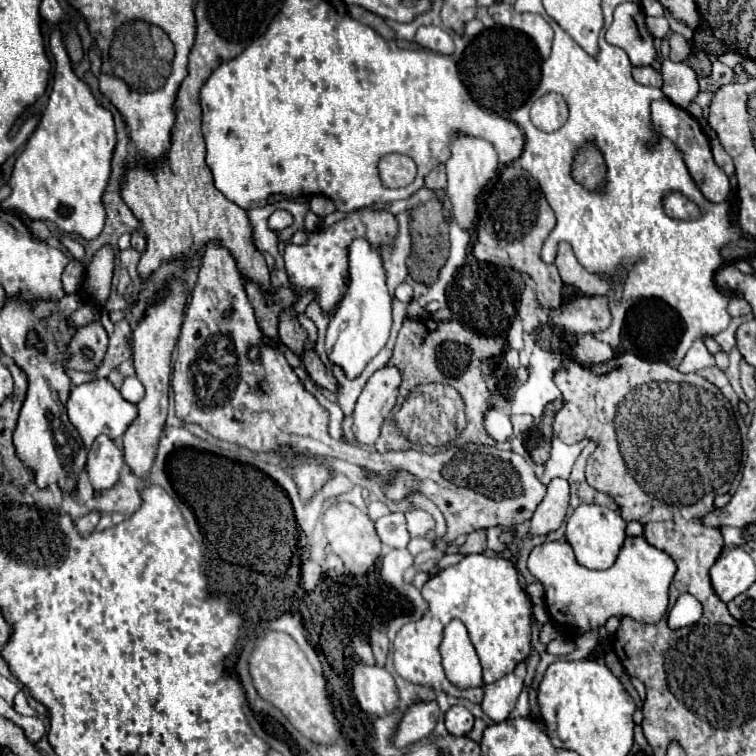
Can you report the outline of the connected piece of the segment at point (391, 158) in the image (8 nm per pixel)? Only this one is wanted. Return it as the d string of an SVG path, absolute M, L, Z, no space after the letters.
M388 154L378 164L380 180L386 188L408 186L416 176L416 164L410 156L404 154Z

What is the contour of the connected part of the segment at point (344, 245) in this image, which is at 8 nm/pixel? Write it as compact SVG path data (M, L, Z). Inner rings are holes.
M360 208L350 212L346 218L334 222L330 228L322 232L310 232L308 242L302 246L286 244L284 248L284 268L288 274L288 280L308 292L316 292L320 310L324 314L332 314L340 300L344 298L344 292L348 290L348 244L356 236L364 236L370 244L376 244L376 248L382 250L382 246L392 246L394 238L398 234L398 222L392 212L386 208L374 210L374 208Z

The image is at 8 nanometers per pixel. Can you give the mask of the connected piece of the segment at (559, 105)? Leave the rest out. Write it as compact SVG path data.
M542 96L532 106L532 124L540 130L556 130L566 120L566 102L562 96Z

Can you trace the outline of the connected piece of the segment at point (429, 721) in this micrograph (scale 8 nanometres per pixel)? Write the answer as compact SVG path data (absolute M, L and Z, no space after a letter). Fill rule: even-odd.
M418 702L410 706L396 730L394 746L404 748L408 744L420 742L424 736L428 736L434 730L438 716L440 708L436 702Z

